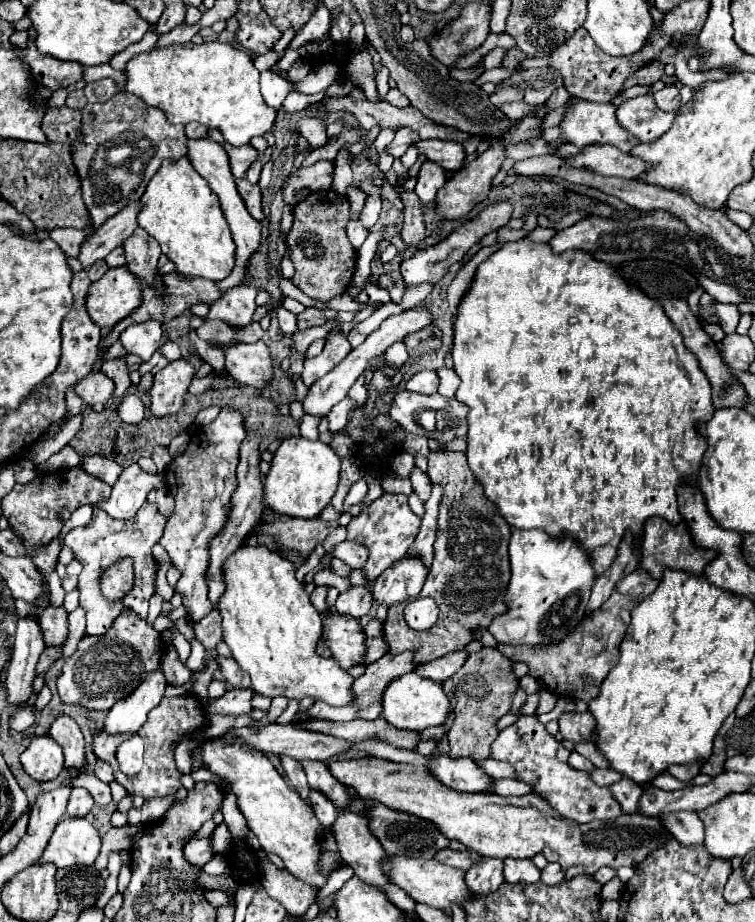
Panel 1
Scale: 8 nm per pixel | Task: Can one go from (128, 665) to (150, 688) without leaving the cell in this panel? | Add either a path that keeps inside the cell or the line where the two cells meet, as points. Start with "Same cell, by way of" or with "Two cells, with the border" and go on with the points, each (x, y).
Two cells, with the border (108, 710), (118, 700), (130, 695), (131, 691), (134, 691), (135, 687), (138, 687), (139, 683), (143, 682), (146, 674), (160, 667)

